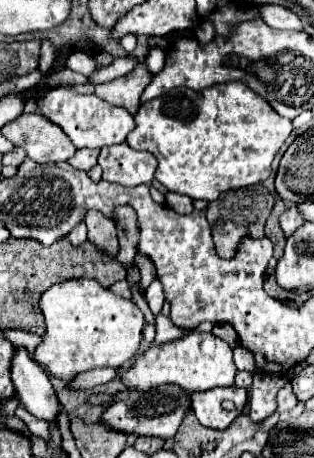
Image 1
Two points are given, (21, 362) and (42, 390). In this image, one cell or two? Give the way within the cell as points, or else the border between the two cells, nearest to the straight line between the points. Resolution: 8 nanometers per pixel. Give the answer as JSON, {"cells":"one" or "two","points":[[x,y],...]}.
{"cells":"one","points":[[32,376]]}

